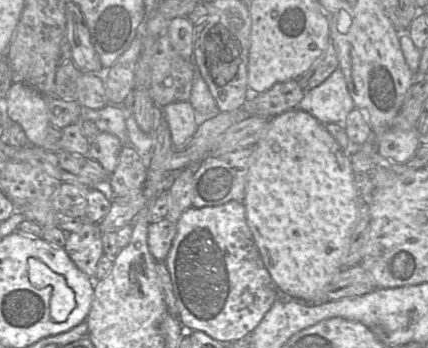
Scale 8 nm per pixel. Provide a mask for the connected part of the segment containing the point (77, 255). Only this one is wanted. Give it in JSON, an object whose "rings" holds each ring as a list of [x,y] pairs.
{"rings":[[[87,222],[79,232],[67,233],[64,249],[75,265],[94,280],[98,261],[104,255],[98,224]]]}

